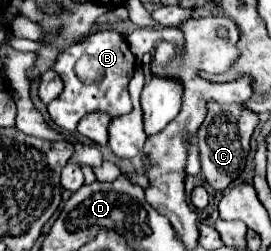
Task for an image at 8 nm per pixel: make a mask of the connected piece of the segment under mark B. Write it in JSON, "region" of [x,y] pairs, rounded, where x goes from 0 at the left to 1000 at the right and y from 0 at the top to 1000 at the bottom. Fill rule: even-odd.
{"region":[[[365,120],[262,183],[247,207],[225,207],[196,279],[225,295],[240,351],[173,418],[173,438],[192,490],[225,518],[277,526],[292,478],[328,446],[387,446],[424,470],[491,438],[469,335],[498,287],[498,223],[476,199],[469,159],[432,120]]]}

